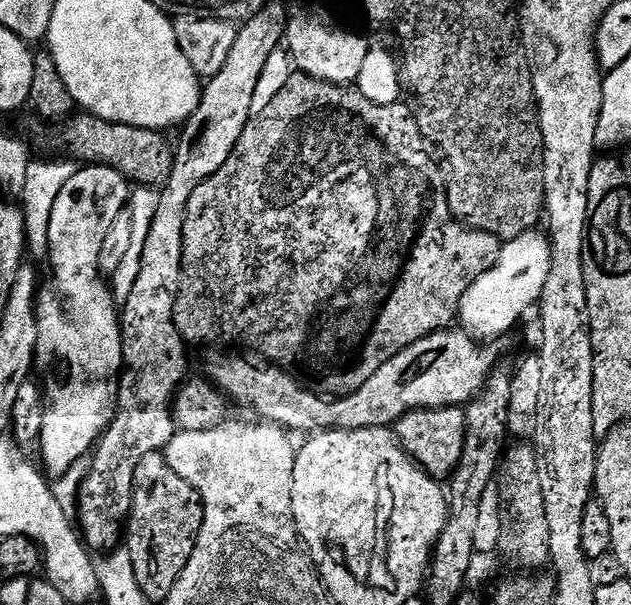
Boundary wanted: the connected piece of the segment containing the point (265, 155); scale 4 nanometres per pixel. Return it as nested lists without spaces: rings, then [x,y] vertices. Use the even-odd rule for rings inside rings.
[[[310,78],[298,79],[290,79],[273,100],[261,108],[262,112],[258,111],[250,119],[227,164],[191,194],[185,218],[185,258],[181,294],[177,297],[177,331],[190,345],[245,344],[241,346],[286,370],[296,369],[298,364],[321,376],[320,387],[326,393],[348,396],[359,390],[367,378],[379,370],[379,366],[395,358],[395,354],[407,350],[407,346],[427,338],[432,332],[448,329],[452,325],[449,323],[458,319],[461,300],[469,287],[497,265],[503,244],[491,233],[478,232],[454,216],[449,208],[446,173],[427,147],[416,115],[408,112],[404,103],[379,106],[363,98],[356,87],[326,84]],[[353,200],[377,201],[374,204],[356,204]]]

